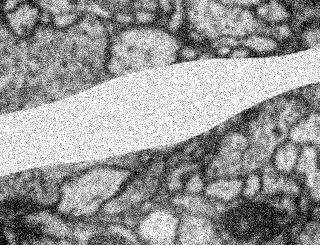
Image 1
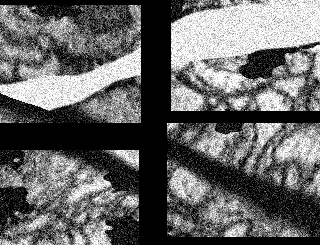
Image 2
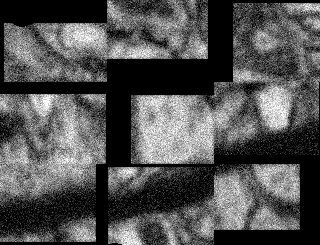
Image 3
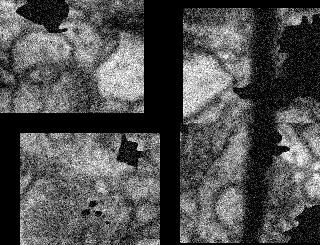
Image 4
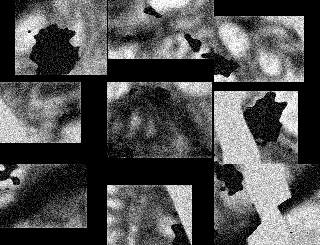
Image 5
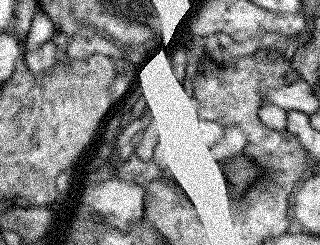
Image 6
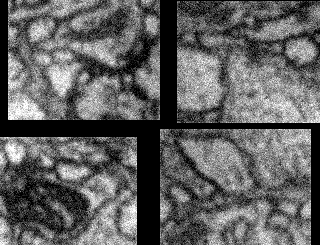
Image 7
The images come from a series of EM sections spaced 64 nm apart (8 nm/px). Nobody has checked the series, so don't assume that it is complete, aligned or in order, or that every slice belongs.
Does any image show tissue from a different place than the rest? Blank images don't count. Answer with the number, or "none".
none

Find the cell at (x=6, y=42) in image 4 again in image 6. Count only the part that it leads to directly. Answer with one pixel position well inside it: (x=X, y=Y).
(x=1, y=62)

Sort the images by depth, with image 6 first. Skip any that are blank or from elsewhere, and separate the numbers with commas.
6, 1, 7, 2, 3, 5, 4

